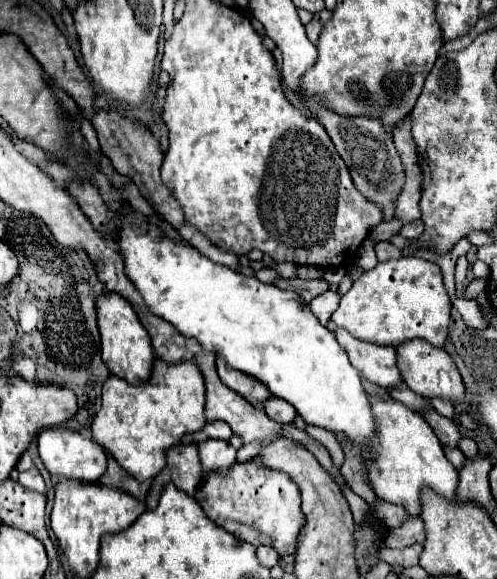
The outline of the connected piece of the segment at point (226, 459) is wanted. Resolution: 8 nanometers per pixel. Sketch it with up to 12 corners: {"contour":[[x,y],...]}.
{"contour":[[204,441],[198,449],[204,475],[226,471],[236,451],[226,441]]}

